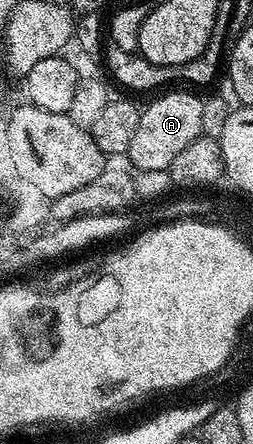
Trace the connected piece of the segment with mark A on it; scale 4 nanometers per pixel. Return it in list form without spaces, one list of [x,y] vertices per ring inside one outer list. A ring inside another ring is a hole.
[[[178,89],[182,91],[170,91],[167,90],[165,93],[167,95],[162,95],[159,97],[159,99],[154,99],[151,101],[150,104],[147,105],[147,107],[143,106],[140,110],[140,125],[136,125],[136,133],[132,136],[132,143],[128,145],[128,149],[126,150],[125,158],[127,160],[130,159],[129,166],[133,168],[135,172],[139,172],[142,170],[170,170],[170,166],[172,165],[172,161],[177,157],[177,155],[182,152],[188,145],[192,145],[192,141],[196,141],[198,139],[198,136],[203,134],[203,128],[202,123],[205,120],[206,115],[206,107],[204,106],[203,100],[200,101],[197,99],[196,96],[193,95],[195,92],[190,89]]]

